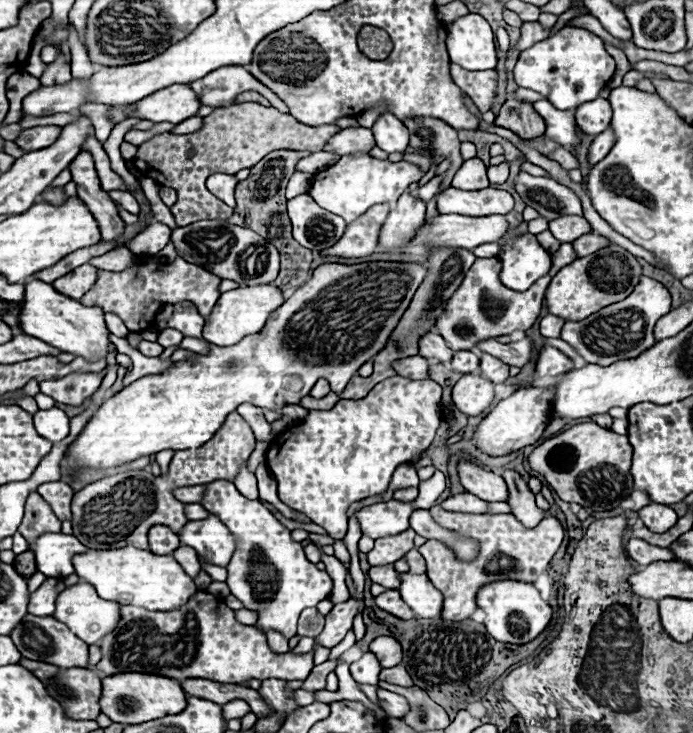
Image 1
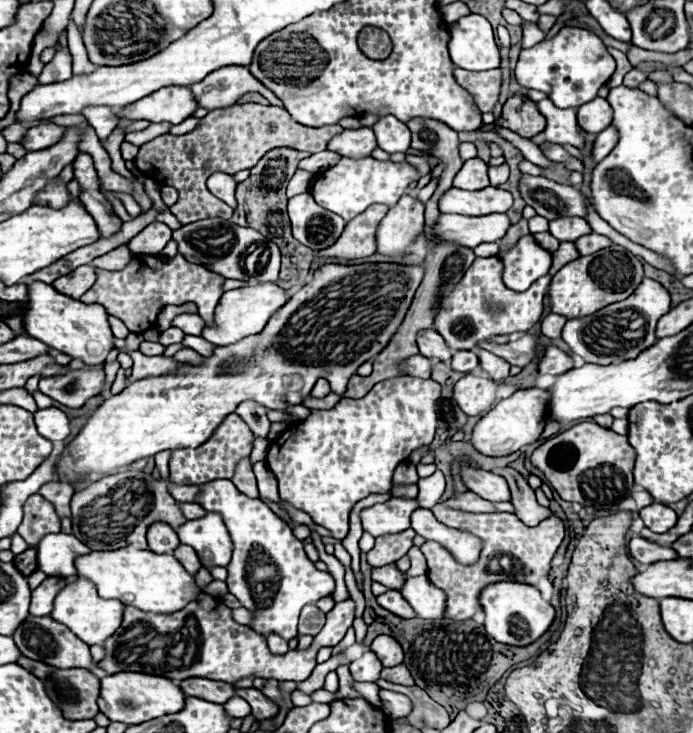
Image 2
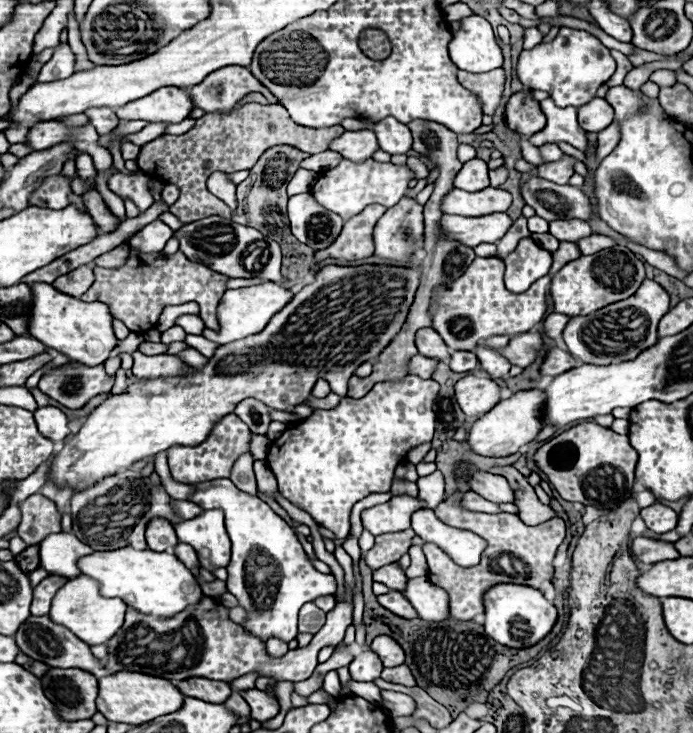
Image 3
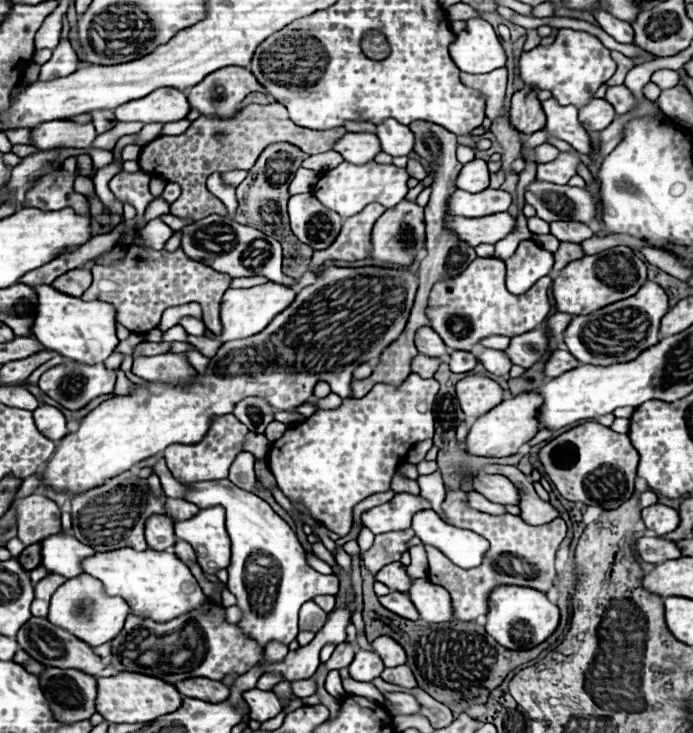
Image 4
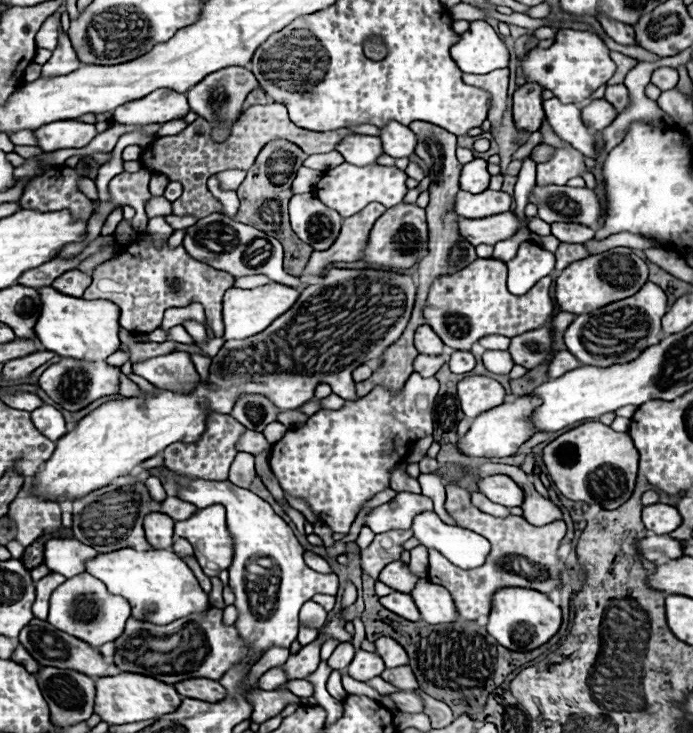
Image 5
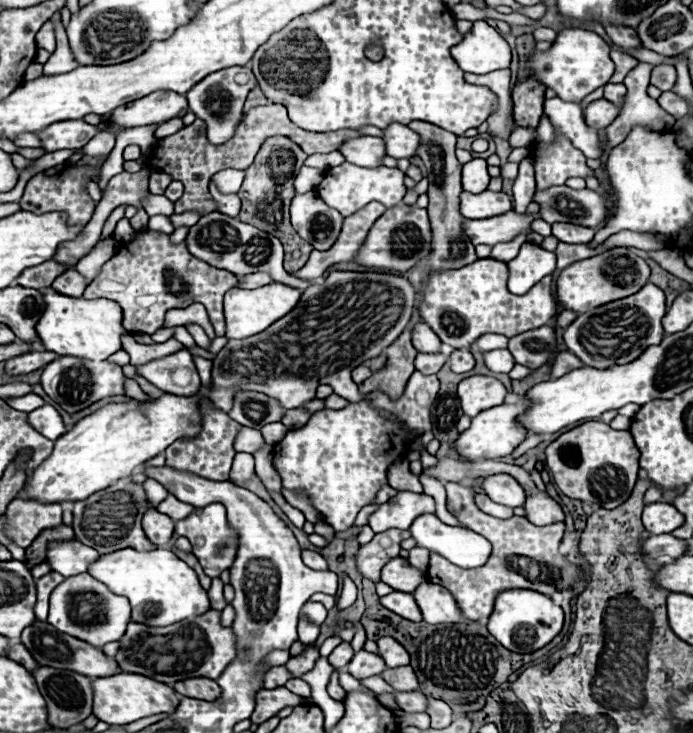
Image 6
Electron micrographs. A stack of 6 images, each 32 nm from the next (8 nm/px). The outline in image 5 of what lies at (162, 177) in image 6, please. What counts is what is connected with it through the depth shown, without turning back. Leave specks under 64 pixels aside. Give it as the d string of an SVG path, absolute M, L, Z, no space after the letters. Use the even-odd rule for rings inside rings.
M152 174L149 183L149 191L151 194L154 194L154 196L162 196L166 186L168 186L167 176L164 176L164 174Z

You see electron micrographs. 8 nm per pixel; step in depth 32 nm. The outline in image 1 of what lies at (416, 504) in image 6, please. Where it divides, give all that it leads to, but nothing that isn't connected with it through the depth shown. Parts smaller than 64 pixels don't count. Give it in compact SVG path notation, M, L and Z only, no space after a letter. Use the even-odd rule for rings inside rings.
M390 500L390 502L364 506L362 510L356 512L356 518L360 522L362 534L372 540L378 540L404 532L408 528L408 518L412 510L414 508L410 502Z

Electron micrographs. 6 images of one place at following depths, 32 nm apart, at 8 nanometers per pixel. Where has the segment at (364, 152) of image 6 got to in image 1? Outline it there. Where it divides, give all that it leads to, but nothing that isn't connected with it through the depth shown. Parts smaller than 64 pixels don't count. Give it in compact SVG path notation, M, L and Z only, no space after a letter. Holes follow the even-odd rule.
M356 126L356 128L342 128L338 134L328 138L328 142L324 144L324 150L344 156L354 152L370 152L374 144L376 142L372 138L372 130Z

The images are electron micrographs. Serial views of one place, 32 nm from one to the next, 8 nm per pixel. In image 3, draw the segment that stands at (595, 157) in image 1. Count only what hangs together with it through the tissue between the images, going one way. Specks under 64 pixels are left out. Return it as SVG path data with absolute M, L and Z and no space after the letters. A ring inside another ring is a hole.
M612 122L608 128L604 128L602 132L598 132L598 144L596 144L596 158L602 160L604 156L608 156L616 144L620 142L620 128L616 122Z

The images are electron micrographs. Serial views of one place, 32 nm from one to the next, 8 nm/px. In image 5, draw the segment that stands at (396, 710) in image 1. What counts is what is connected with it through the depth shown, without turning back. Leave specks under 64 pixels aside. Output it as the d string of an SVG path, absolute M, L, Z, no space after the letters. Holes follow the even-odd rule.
M394 692L390 694L394 706L400 710L400 712L406 712L406 714L416 714L416 712L422 712L422 702L420 702L420 696L412 694L412 692Z

